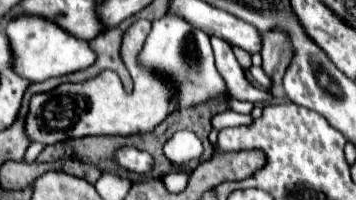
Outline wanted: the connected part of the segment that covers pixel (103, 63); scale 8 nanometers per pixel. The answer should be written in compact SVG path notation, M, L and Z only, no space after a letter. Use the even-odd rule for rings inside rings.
M120 28L106 30L104 34L98 34L96 38L92 38L88 44L96 52L96 62L88 70L70 74L68 80L70 82L82 82L82 80L94 78L102 70L120 70L122 68L122 60L120 60L120 40L122 40L122 30Z

